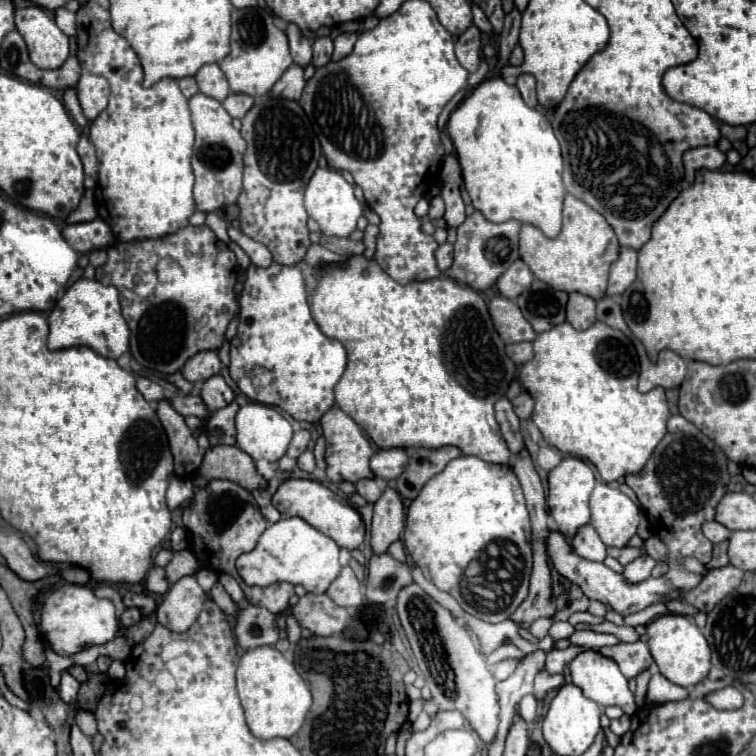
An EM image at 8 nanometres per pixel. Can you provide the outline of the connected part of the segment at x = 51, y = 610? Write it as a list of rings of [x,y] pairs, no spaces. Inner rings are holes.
[[[64,584],[54,592],[46,592],[42,598],[40,628],[56,652],[78,652],[86,646],[110,642],[116,636],[118,620],[110,600],[98,598],[86,586]]]

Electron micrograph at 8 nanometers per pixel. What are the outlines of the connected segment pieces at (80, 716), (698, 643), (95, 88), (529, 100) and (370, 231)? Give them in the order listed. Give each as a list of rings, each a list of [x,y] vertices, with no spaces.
[[[82,708],[76,710],[76,724],[78,724],[78,726],[82,728],[82,732],[88,734],[90,738],[98,732],[98,728],[96,728],[96,716],[94,716],[92,712],[88,712],[88,710],[82,710]]]
[[[664,614],[664,616],[654,618],[648,624],[646,634],[648,634],[650,654],[654,656],[654,662],[660,670],[660,674],[666,676],[670,682],[684,686],[684,688],[692,688],[708,676],[708,670],[712,666],[710,664],[710,646],[704,638],[704,634],[694,624],[694,620],[690,620],[688,616],[680,616],[680,614]]]
[[[84,72],[80,76],[80,82],[76,86],[76,94],[82,106],[84,116],[92,122],[106,106],[108,106],[108,96],[110,96],[110,86],[108,80],[90,72]]]
[[[520,74],[518,76],[518,82],[516,82],[516,88],[520,90],[522,98],[526,100],[526,104],[530,108],[536,108],[538,106],[538,100],[536,100],[536,80],[534,80],[534,76]]]
[[[368,224],[368,228],[364,230],[364,244],[366,244],[366,252],[364,252],[364,256],[368,256],[368,258],[372,258],[372,256],[374,256],[376,238],[378,238],[378,226]]]

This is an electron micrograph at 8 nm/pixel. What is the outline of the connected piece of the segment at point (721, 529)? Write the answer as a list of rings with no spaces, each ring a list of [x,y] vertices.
[[[716,520],[706,522],[706,524],[702,526],[702,530],[704,530],[704,536],[706,536],[710,542],[714,542],[714,544],[728,540],[728,538],[730,538],[730,534],[732,534],[732,532],[730,532],[726,526],[718,524]]]

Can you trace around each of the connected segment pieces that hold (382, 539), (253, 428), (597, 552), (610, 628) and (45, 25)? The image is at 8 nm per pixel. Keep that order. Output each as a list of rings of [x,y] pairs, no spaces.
[[[386,488],[374,504],[372,520],[372,550],[386,552],[386,548],[400,538],[404,530],[404,504],[394,488]]]
[[[248,402],[236,416],[238,446],[254,460],[266,458],[278,462],[292,440],[292,424],[274,406]]]
[[[584,524],[582,528],[578,528],[570,544],[572,544],[572,550],[586,560],[602,562],[606,558],[606,546],[602,544],[598,532],[590,524]]]
[[[602,622],[598,626],[576,624],[576,628],[588,628],[588,630],[594,630],[594,632],[608,632],[608,634],[614,634],[620,642],[638,642],[640,640],[638,632],[632,626],[616,626],[612,622]]]
[[[32,4],[16,10],[16,28],[28,46],[30,60],[38,68],[54,70],[66,62],[70,54],[68,36],[40,6]]]

